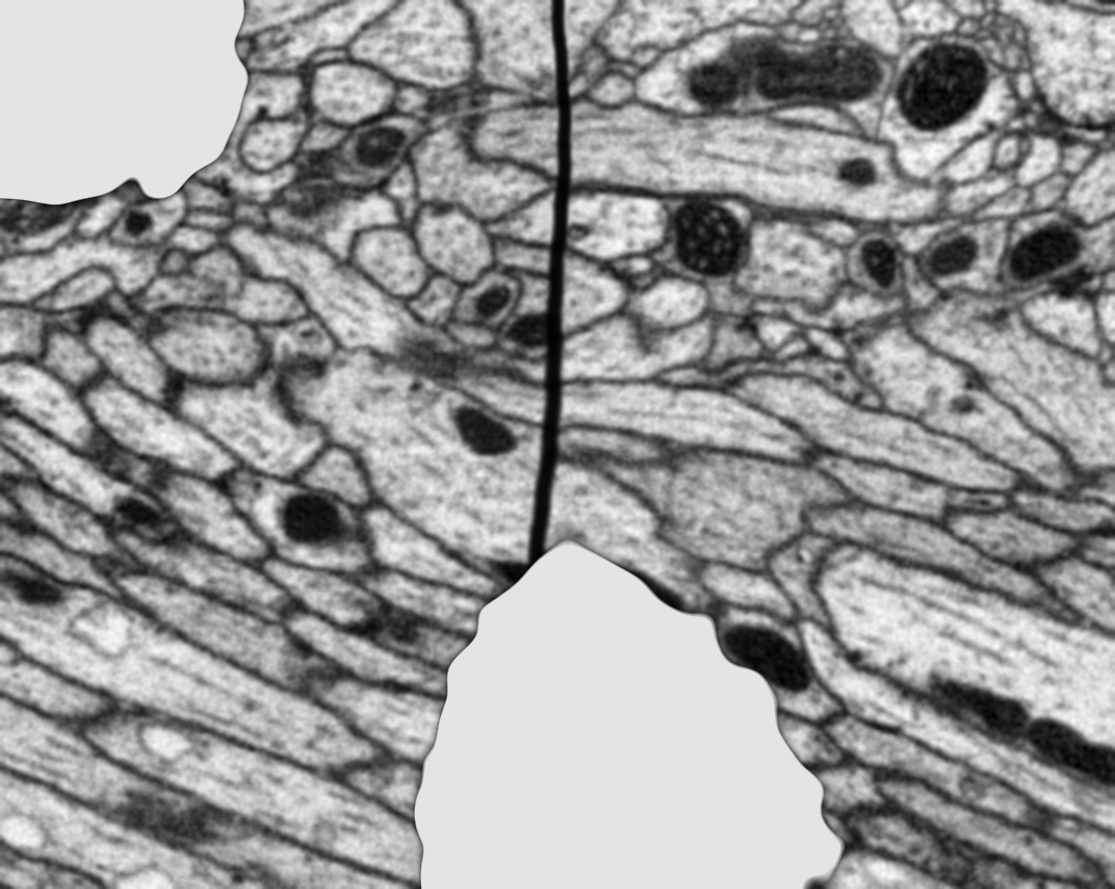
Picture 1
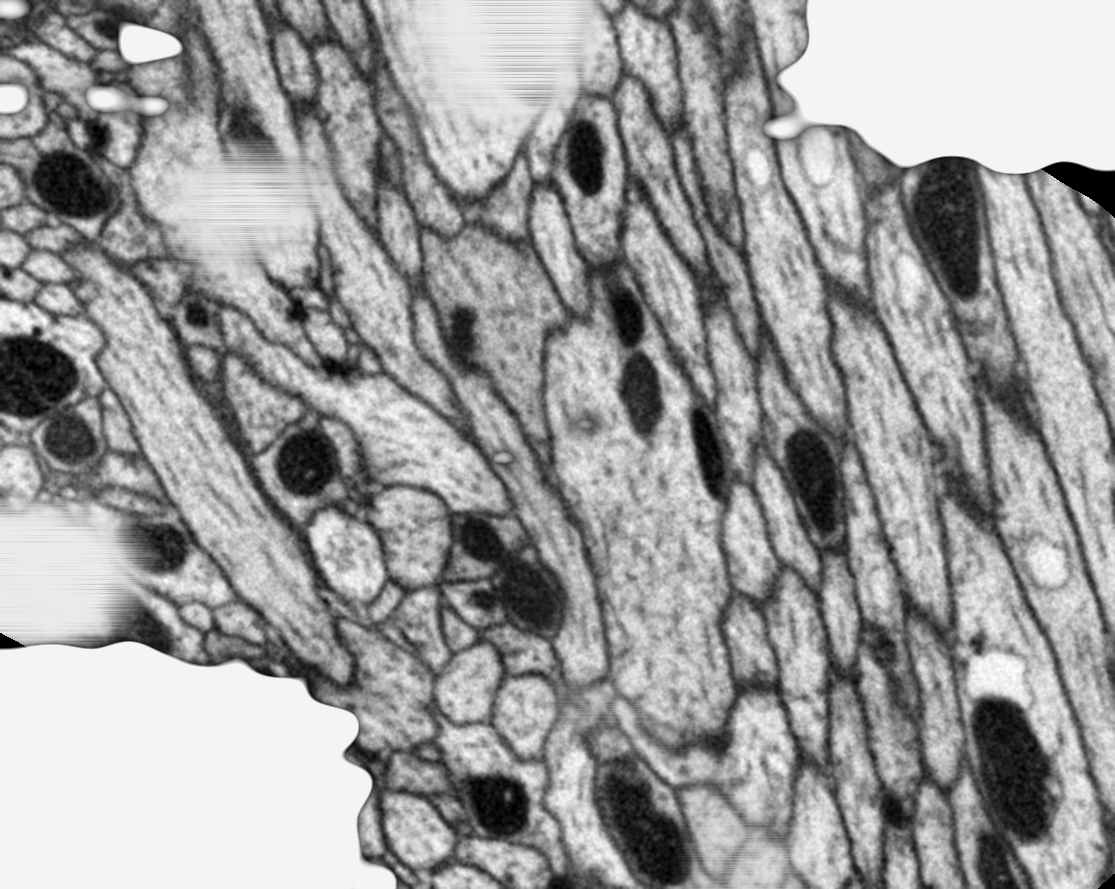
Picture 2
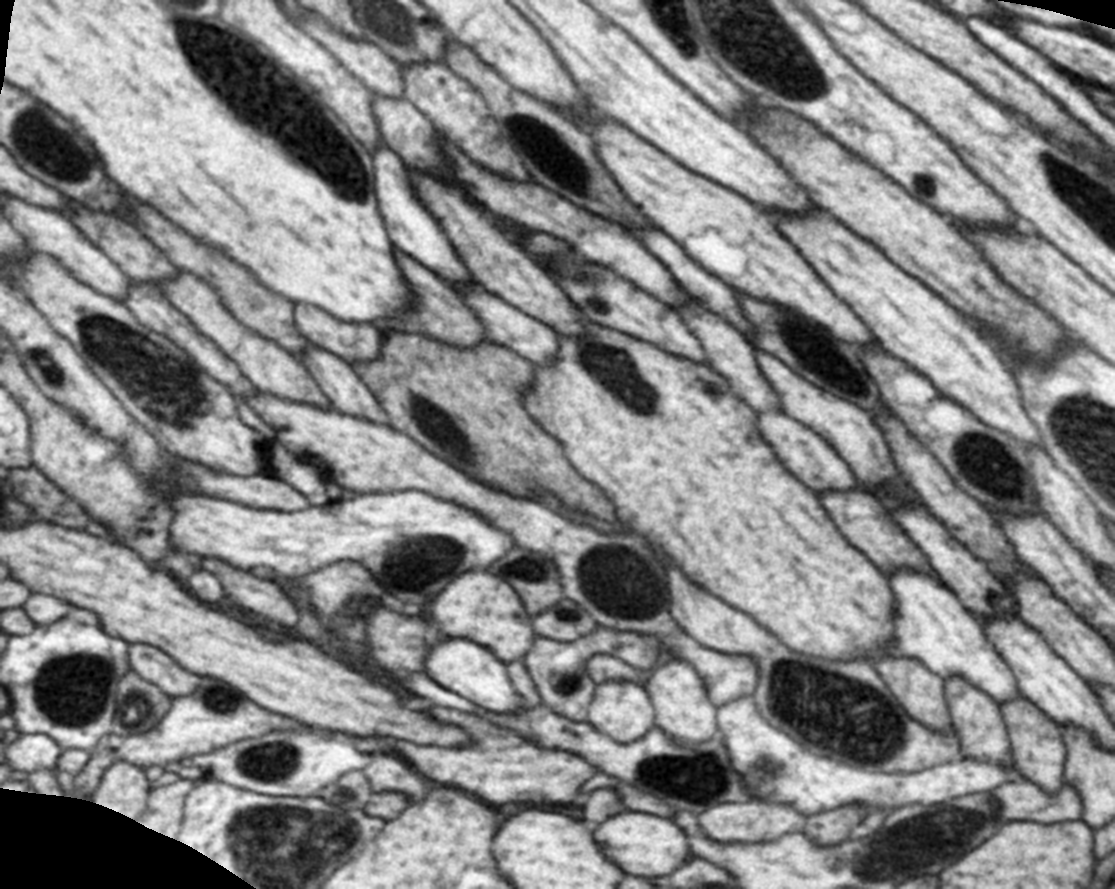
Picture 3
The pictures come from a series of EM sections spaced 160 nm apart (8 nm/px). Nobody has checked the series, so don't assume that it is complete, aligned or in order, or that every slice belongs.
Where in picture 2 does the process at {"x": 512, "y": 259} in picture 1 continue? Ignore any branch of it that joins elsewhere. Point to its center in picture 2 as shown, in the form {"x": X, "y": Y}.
{"x": 460, "y": 634}

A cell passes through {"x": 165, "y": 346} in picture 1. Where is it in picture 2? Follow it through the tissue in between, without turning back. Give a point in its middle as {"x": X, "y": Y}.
{"x": 718, "y": 832}

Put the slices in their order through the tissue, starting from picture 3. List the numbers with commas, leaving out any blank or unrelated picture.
3, 2, 1

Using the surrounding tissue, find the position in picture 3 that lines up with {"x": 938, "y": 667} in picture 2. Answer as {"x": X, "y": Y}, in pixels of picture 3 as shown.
{"x": 997, "y": 414}

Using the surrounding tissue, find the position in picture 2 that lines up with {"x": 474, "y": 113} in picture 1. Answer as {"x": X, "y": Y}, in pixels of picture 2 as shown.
{"x": 365, "y": 732}

